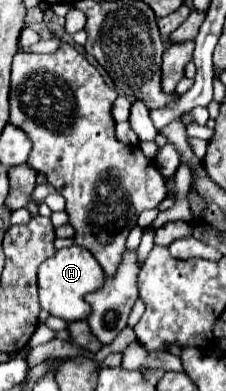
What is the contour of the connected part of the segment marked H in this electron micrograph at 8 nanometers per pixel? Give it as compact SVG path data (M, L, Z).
M69 246L55 252L53 258L45 260L39 266L39 304L43 310L47 310L51 316L63 318L67 322L85 320L91 312L91 306L83 300L87 292L95 292L103 286L105 272L95 262L93 254L85 250L83 246Z

